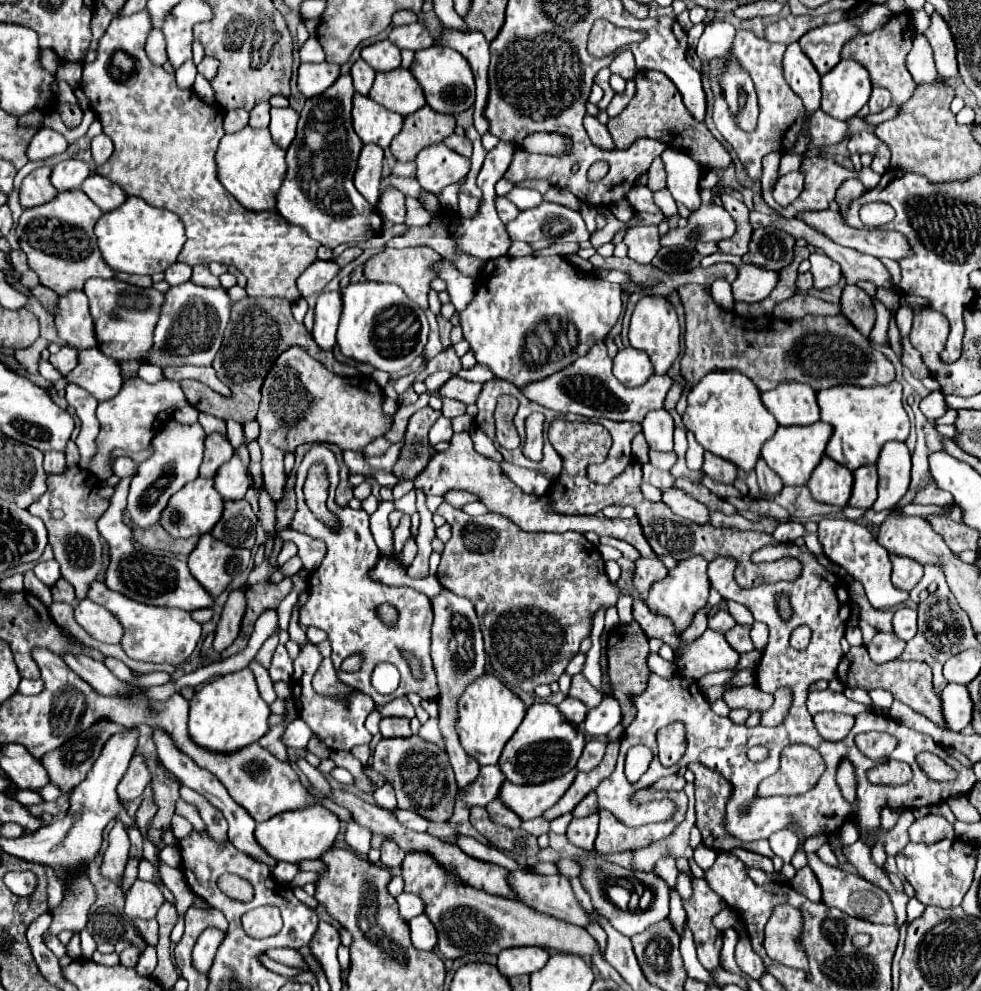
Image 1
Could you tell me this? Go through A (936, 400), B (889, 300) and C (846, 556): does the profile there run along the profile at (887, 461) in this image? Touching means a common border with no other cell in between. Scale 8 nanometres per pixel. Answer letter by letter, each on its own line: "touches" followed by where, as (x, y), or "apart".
A: apart
B: apart
C: apart

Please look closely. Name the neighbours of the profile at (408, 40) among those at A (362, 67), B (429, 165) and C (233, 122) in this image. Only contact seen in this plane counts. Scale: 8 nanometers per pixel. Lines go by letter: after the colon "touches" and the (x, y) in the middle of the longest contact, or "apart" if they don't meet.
A: apart
B: apart
C: apart

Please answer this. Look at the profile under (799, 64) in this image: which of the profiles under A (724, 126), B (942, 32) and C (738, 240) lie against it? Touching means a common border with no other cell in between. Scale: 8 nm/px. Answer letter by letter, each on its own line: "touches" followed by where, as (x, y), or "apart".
A: touches (790, 86)
B: apart
C: apart

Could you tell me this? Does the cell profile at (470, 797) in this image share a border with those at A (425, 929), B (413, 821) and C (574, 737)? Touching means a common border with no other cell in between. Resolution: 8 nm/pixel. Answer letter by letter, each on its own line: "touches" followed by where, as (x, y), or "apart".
A: apart
B: apart
C: touches (502, 772)

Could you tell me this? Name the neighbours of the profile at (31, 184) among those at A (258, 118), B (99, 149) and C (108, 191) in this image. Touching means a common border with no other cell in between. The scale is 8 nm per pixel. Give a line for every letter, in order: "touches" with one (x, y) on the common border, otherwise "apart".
A: apart
B: apart
C: apart

